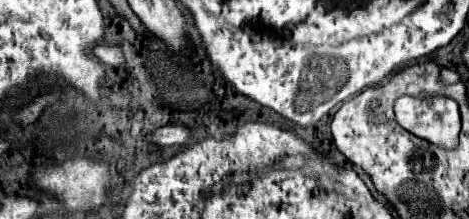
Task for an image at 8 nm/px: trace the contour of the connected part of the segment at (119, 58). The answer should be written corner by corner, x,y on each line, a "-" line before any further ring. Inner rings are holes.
105,43
97,45
97,47
93,49
93,53
95,53
95,57
97,57
101,63
111,65
111,67
119,67
119,65
123,65
123,61
125,61
119,47
109,47
109,45
105,45

